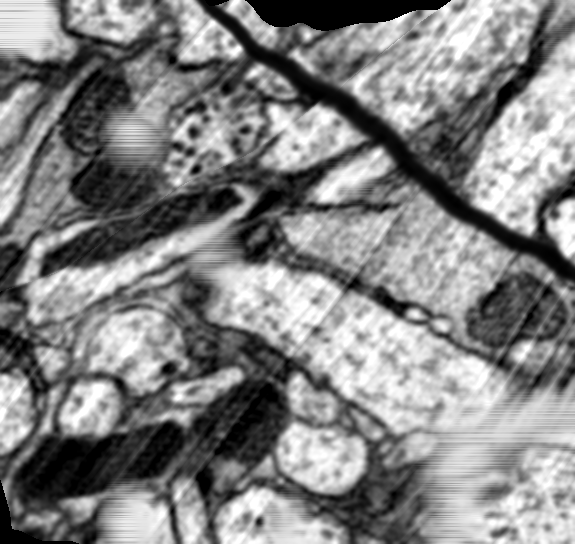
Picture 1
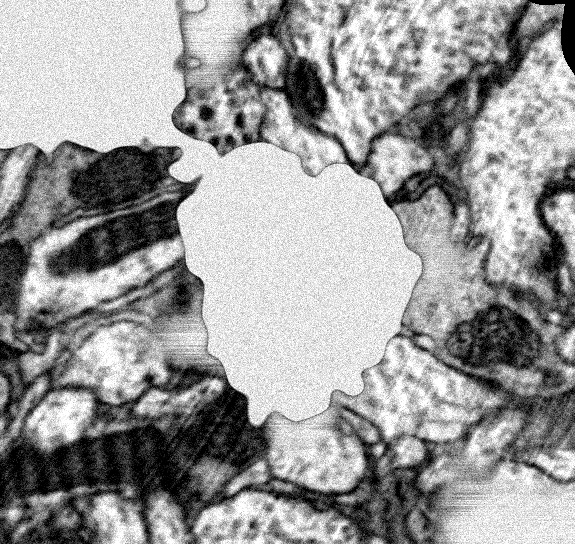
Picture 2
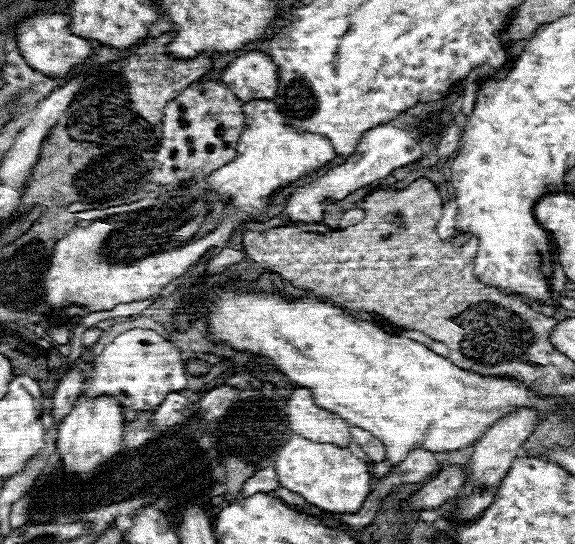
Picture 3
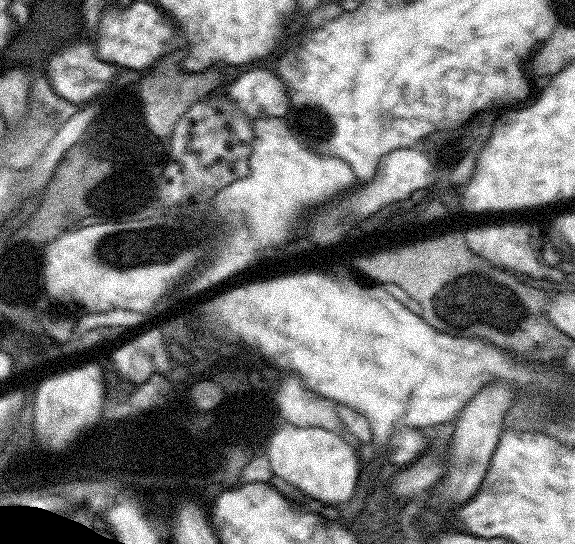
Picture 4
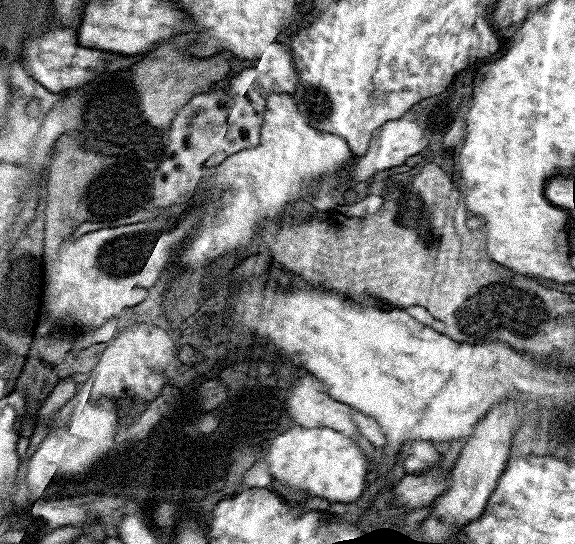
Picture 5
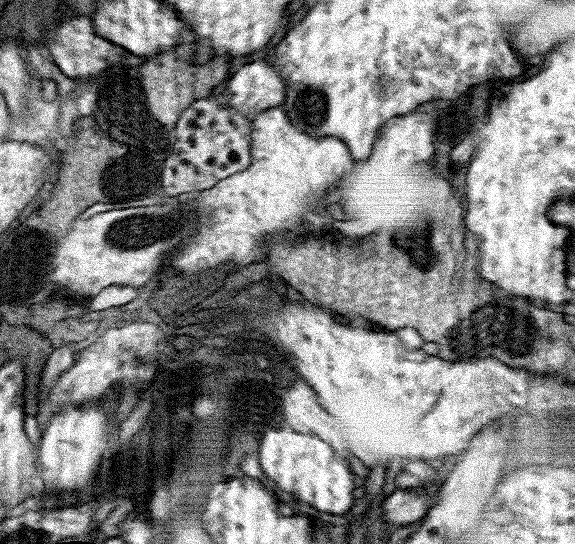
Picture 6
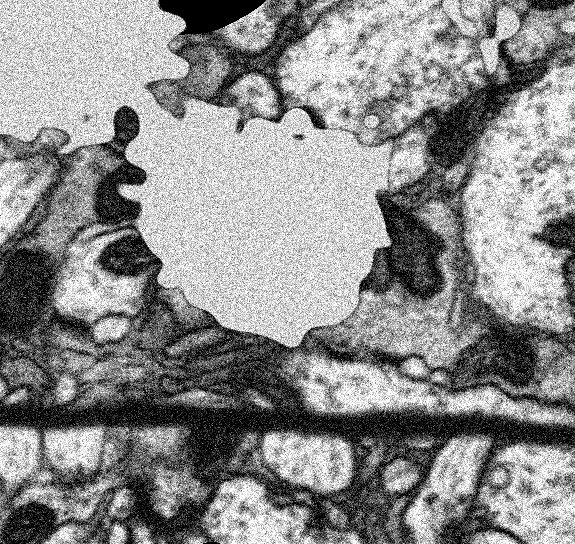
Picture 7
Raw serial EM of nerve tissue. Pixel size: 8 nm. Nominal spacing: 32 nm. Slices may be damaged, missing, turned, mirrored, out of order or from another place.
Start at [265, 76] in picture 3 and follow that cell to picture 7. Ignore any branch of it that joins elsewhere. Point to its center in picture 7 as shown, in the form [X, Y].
[251, 100]

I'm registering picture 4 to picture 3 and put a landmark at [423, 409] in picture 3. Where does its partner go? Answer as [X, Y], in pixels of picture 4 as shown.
[402, 374]

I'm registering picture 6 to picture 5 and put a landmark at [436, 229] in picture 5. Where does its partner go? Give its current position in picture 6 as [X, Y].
[432, 249]

